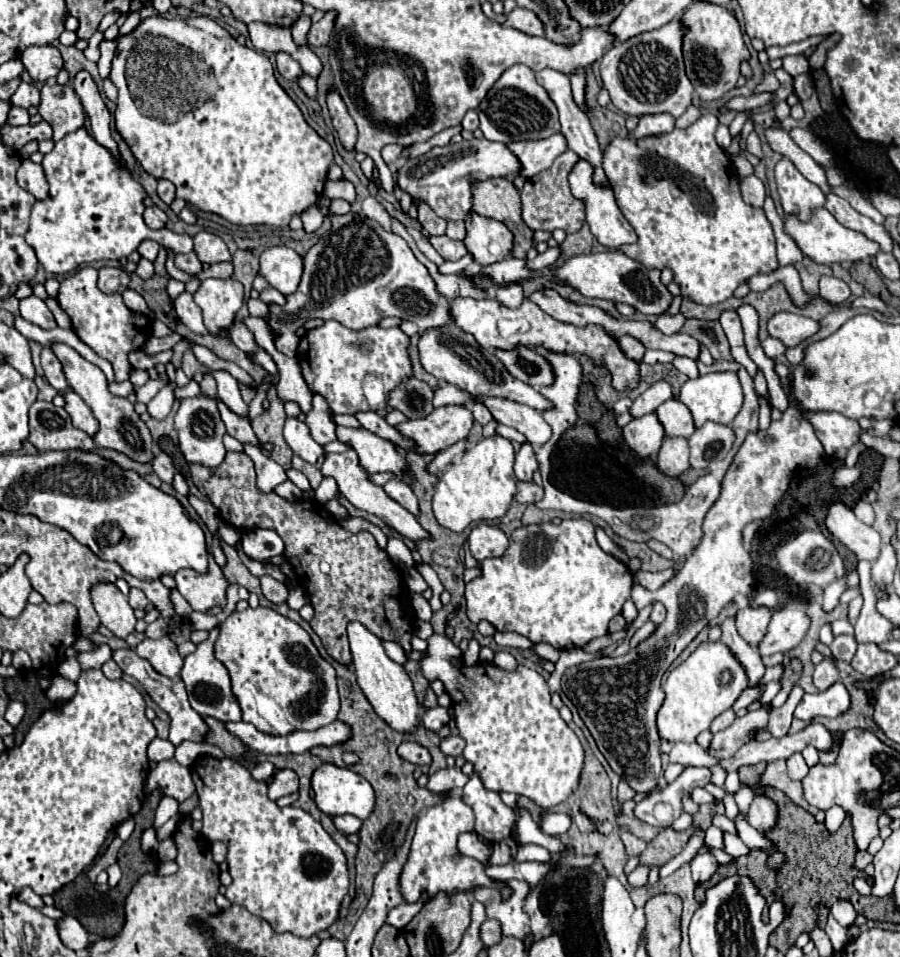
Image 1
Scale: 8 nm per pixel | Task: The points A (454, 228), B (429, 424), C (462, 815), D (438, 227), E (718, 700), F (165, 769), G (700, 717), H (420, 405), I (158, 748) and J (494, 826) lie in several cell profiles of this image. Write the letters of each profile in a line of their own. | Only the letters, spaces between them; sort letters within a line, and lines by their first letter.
A
B
C
D
E G
F
H
I
J

